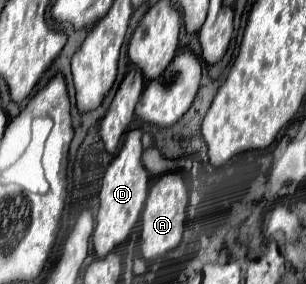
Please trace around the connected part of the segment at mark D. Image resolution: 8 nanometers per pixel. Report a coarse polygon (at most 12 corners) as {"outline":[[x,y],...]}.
{"outline":[[129,131],[103,175],[97,257],[121,245],[145,207],[141,131]]}

